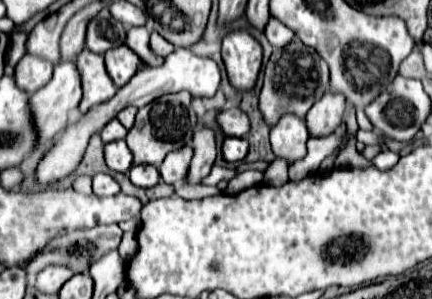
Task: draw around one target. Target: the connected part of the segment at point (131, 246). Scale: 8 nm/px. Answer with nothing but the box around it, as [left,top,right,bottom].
[119,231,135,265]

